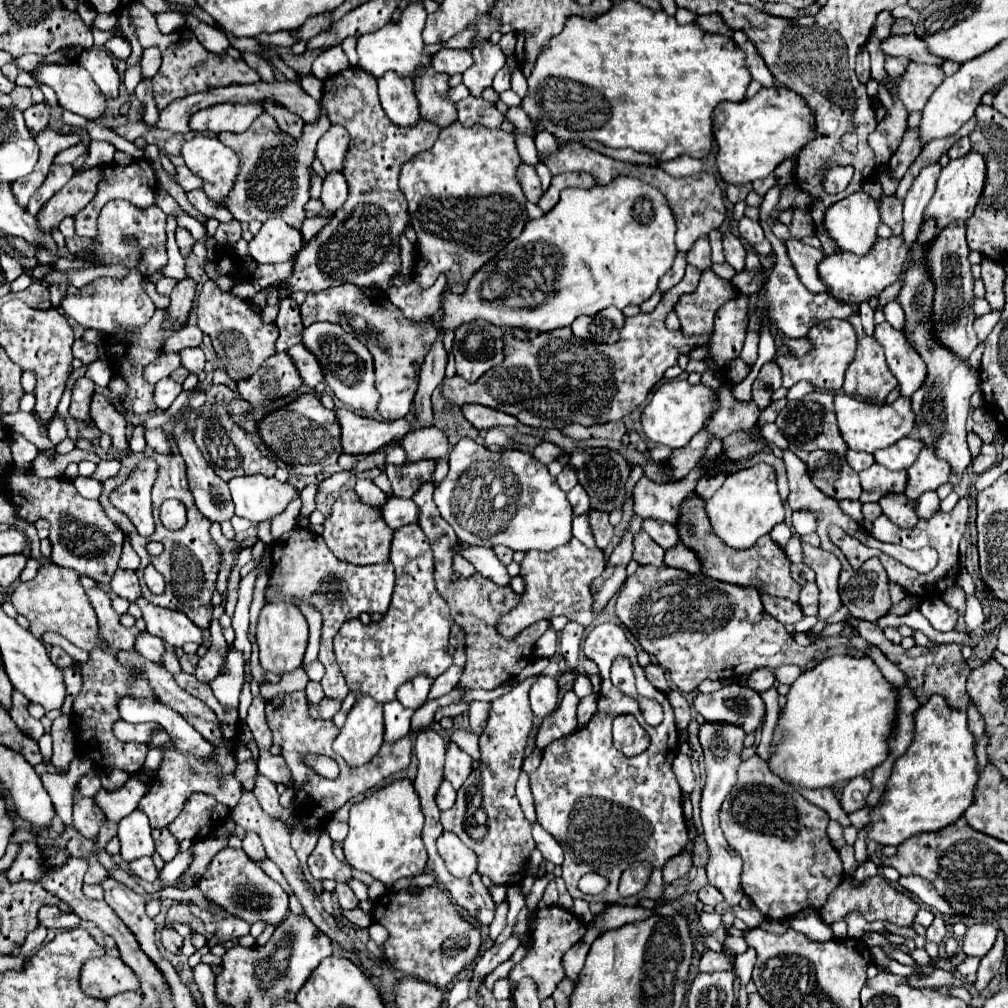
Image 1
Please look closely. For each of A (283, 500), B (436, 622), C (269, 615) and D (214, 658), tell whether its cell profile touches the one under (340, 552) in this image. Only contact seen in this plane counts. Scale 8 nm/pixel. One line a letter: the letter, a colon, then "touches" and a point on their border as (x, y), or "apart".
A: apart
B: touches (390, 544)
C: apart
D: apart

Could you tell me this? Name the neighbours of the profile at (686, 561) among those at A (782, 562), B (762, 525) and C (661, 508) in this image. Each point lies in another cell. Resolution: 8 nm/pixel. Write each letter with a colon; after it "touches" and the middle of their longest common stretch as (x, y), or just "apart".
A: touches (694, 554)
B: apart
C: apart

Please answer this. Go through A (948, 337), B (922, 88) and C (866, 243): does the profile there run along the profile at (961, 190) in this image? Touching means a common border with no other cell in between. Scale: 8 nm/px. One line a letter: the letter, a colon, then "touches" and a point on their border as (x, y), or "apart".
A: touches (953, 222)
B: apart
C: apart

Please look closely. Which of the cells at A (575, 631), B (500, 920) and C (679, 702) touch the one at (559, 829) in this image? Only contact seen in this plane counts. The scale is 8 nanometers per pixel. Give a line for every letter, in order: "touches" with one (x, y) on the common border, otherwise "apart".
A: touches (583, 638)
B: apart
C: touches (673, 713)

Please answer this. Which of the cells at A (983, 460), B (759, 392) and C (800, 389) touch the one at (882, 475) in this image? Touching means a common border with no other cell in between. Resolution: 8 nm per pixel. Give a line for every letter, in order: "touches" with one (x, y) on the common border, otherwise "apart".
A: apart
B: apart
C: apart

